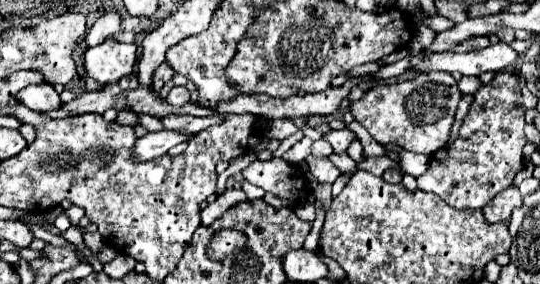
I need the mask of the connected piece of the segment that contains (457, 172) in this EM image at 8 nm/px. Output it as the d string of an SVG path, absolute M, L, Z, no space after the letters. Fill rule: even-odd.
M508 71L498 73L488 85L482 85L474 93L474 101L462 119L458 137L454 143L438 149L438 155L430 157L428 171L416 179L418 189L436 193L454 209L484 207L502 189L510 187L514 175L524 167L524 113L518 77Z

